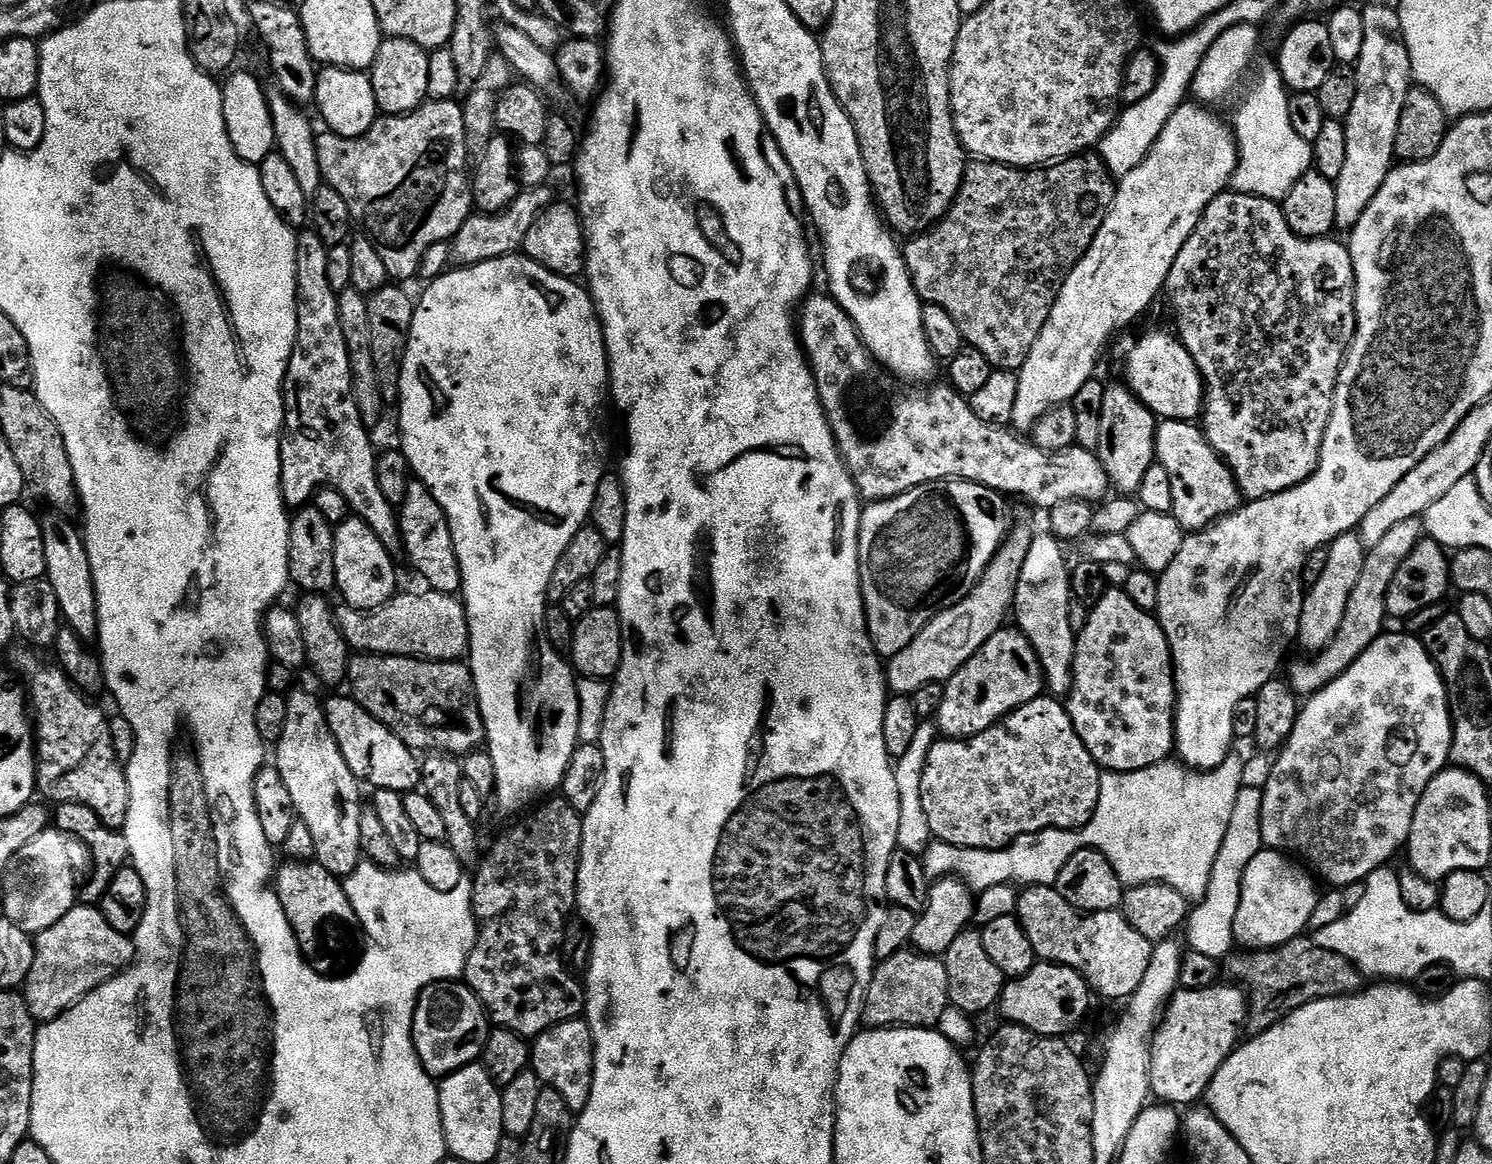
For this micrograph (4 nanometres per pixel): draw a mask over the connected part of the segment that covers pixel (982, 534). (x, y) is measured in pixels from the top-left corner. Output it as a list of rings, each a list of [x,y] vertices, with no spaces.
[[[936,480],[933,484],[923,484],[917,488],[906,490],[889,500],[877,500],[869,503],[860,513],[860,541],[858,542],[858,558],[860,559],[860,589],[864,599],[864,613],[868,619],[868,633],[872,639],[872,645],[876,648],[877,656],[891,658],[897,656],[914,638],[927,626],[932,619],[944,608],[954,606],[962,598],[970,594],[970,590],[982,578],[982,574],[990,566],[990,562],[996,556],[996,551],[1004,545],[1013,531],[1012,512],[1008,509],[1009,501],[1001,493],[995,492],[981,484],[975,484],[969,480]]]

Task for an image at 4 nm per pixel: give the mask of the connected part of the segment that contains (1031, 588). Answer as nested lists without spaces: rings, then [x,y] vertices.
[[[1051,531],[1033,535],[1026,562],[1018,574],[1014,601],[1015,627],[1034,646],[1038,662],[1044,671],[1047,691],[1057,698],[1067,697],[1072,688],[1072,663],[1076,653],[1077,633],[1070,630],[1070,610],[1073,606],[1070,563],[1064,557],[1065,545]]]

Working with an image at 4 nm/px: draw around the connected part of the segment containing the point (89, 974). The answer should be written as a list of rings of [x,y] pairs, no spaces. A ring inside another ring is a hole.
[[[77,906],[69,910],[54,926],[35,937],[36,953],[34,966],[26,978],[22,995],[29,1012],[36,1022],[57,1020],[68,1008],[73,1008],[82,998],[86,998],[98,986],[102,986],[110,977],[128,967],[134,959],[134,944],[125,933],[114,930],[110,922],[96,906]]]

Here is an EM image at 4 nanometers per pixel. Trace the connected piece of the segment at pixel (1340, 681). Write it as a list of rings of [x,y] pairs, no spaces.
[[[1385,631],[1339,678],[1331,680],[1321,692],[1307,697],[1293,732],[1279,749],[1276,757],[1280,757],[1277,758],[1268,781],[1262,784],[1262,838],[1265,845],[1277,852],[1291,854],[1301,861],[1309,860],[1304,862],[1310,865],[1311,871],[1321,881],[1324,879],[1328,886],[1340,890],[1347,889],[1347,884],[1359,885],[1367,880],[1371,872],[1385,867],[1389,863],[1388,859],[1399,848],[1401,851],[1407,845],[1410,826],[1414,822],[1414,810],[1418,810],[1418,802],[1426,786],[1430,786],[1432,779],[1444,771],[1449,763],[1448,755],[1452,749],[1452,707],[1448,705],[1448,687],[1444,685],[1444,679],[1430,654],[1424,649],[1423,639],[1416,634],[1401,632]]]

